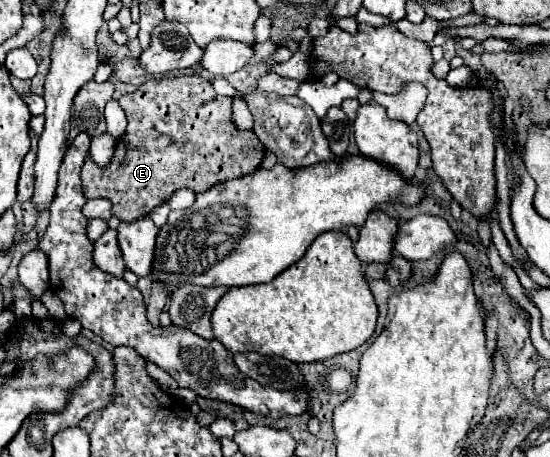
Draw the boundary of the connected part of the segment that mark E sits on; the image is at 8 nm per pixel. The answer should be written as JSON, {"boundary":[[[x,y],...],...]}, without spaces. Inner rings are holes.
{"boundary":[[[173,76],[173,78],[153,78],[143,82],[135,92],[121,96],[119,106],[127,114],[127,130],[117,140],[115,154],[109,164],[99,166],[93,162],[91,154],[85,156],[81,170],[83,192],[87,198],[109,198],[113,202],[113,214],[125,222],[149,216],[151,210],[171,198],[179,188],[191,188],[197,194],[203,194],[219,182],[227,182],[245,174],[251,174],[259,168],[265,146],[253,132],[243,132],[233,122],[231,98],[219,96],[211,82],[201,76]]]}

